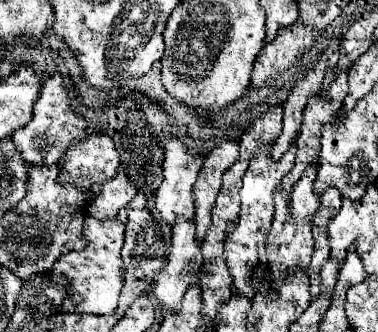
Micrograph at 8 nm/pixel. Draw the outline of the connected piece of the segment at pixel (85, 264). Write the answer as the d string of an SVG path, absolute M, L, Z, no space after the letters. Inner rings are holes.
M86 216L84 220L84 238L88 246L78 252L68 252L60 256L54 264L54 280L70 280L68 298L62 304L64 312L90 312L90 314L114 314L118 308L118 296L124 280L124 262L120 258L120 250L124 244L124 228L126 222L122 216L114 218L94 218ZM74 298L74 302L70 300Z

